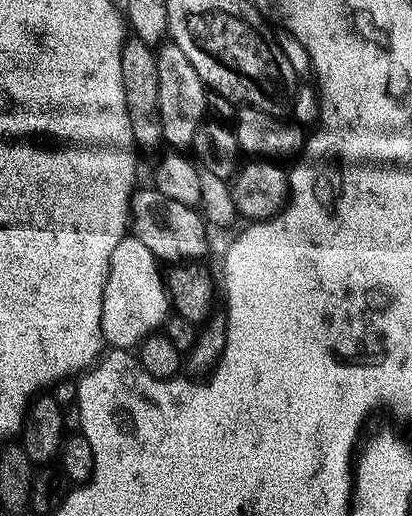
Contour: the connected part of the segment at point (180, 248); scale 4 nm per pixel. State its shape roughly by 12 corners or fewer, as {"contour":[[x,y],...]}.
{"contour":[[155,188],[131,194],[128,230],[162,264],[202,260],[206,219]]}

